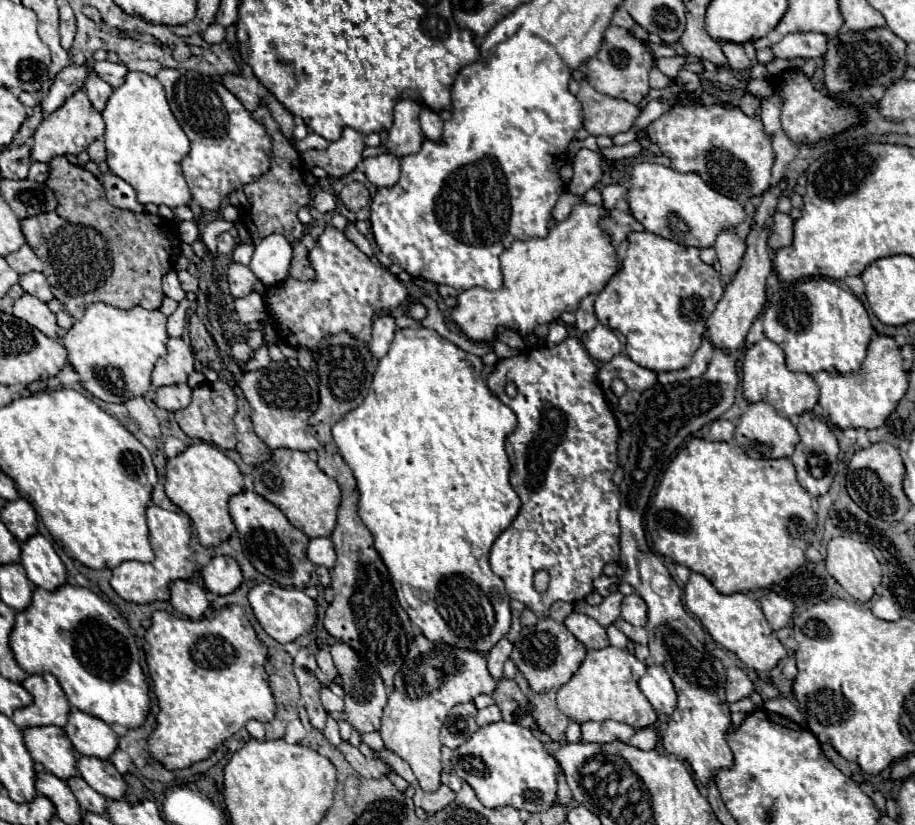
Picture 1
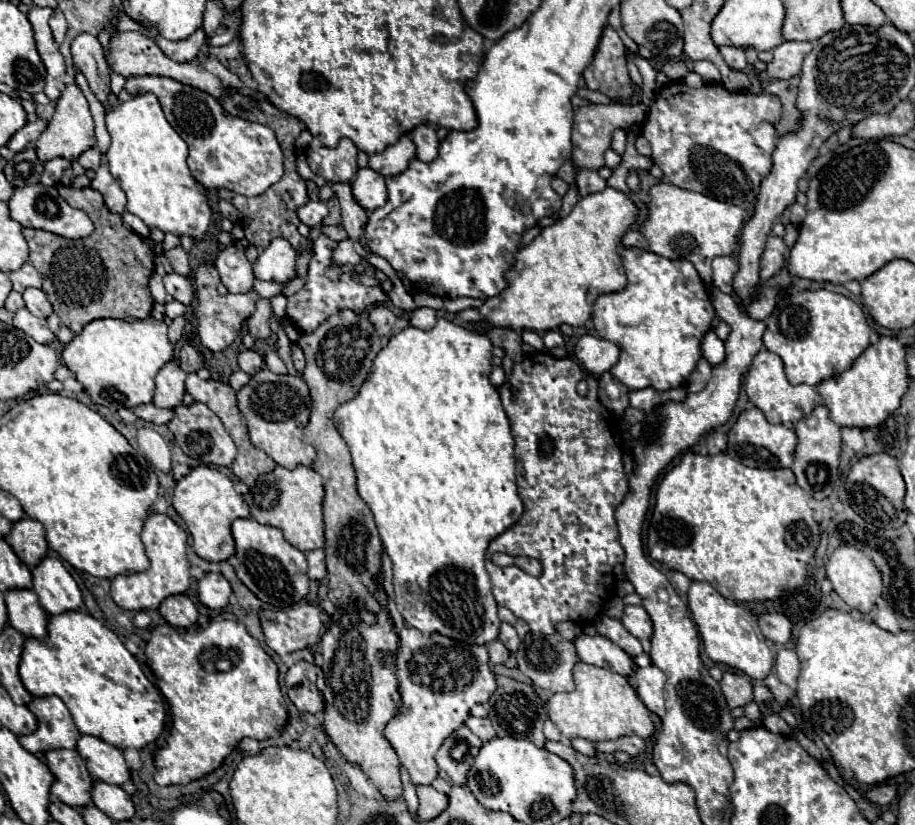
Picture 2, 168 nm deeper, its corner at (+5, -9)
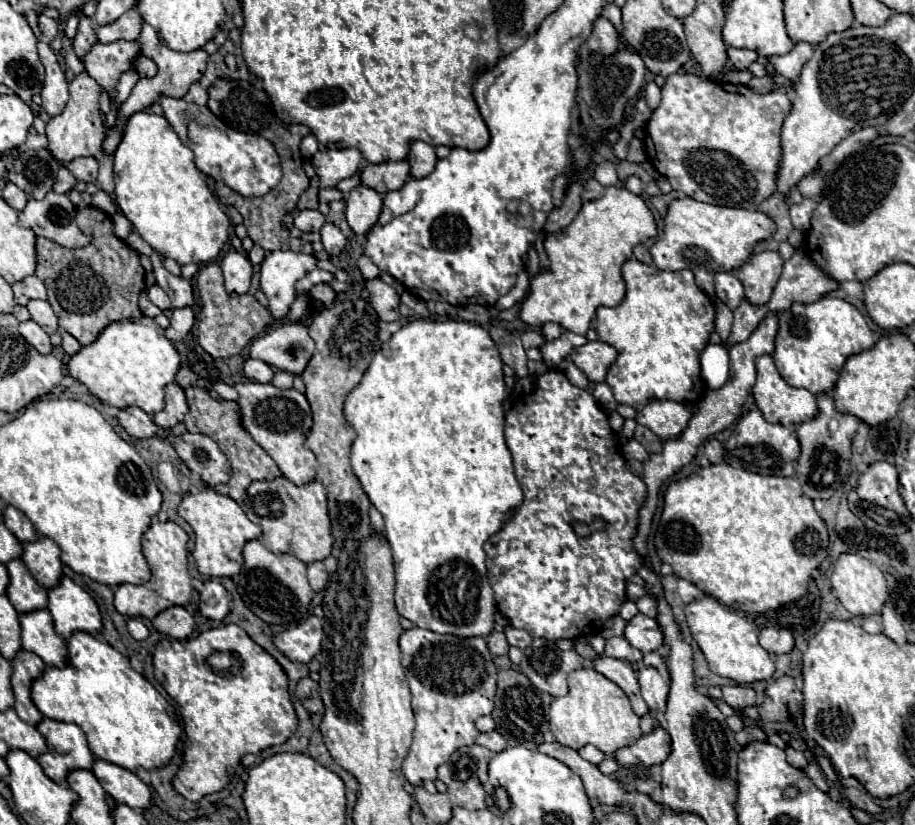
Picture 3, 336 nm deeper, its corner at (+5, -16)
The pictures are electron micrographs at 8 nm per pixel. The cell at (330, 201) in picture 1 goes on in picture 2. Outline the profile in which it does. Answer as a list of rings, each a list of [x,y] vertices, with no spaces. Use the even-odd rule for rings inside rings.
[[[308,201],[296,209],[296,215],[304,225],[314,227],[314,225],[322,223],[322,219],[328,215],[328,209],[322,201]]]

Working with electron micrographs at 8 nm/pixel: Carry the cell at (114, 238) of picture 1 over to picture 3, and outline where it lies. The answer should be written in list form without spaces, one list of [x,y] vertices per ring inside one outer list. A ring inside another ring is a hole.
[[[84,206],[84,208],[78,208],[76,220],[78,220],[80,230],[84,230],[86,234],[90,234],[94,238],[90,248],[92,250],[96,248],[98,254],[102,256],[102,260],[94,260],[94,258],[86,260],[90,250],[66,250],[46,238],[38,238],[36,240],[36,260],[38,260],[36,276],[44,282],[44,286],[48,290],[48,302],[58,318],[58,326],[64,328],[68,334],[72,334],[82,346],[86,346],[86,344],[92,344],[108,324],[118,322],[118,320],[142,318],[142,312],[138,308],[138,298],[144,288],[144,268],[140,264],[140,256],[136,254],[136,250],[132,250],[124,240],[120,240],[114,234],[112,218],[106,212],[92,208],[92,206]]]

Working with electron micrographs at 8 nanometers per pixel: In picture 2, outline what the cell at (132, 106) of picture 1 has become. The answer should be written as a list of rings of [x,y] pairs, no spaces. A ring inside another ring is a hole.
[[[144,93],[132,101],[120,103],[106,115],[106,127],[112,137],[106,161],[112,177],[126,193],[126,211],[140,217],[150,229],[202,239],[208,233],[212,209],[204,189],[192,177],[186,159],[188,145],[166,121],[158,99]]]

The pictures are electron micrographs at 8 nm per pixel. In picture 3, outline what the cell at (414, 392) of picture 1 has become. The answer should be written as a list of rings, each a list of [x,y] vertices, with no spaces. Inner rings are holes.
[[[414,320],[402,330],[398,330],[372,358],[372,364],[364,372],[362,382],[346,396],[344,402],[344,418],[346,422],[356,430],[356,440],[352,442],[352,468],[358,476],[364,492],[368,494],[370,502],[376,506],[376,510],[384,518],[384,536],[392,548],[394,568],[396,568],[396,610],[400,616],[408,618],[414,626],[426,628],[438,634],[452,634],[460,638],[472,638],[482,636],[486,638],[494,630],[494,614],[496,614],[496,602],[494,592],[486,578],[486,552],[484,542],[496,534],[504,524],[508,524],[512,512],[520,508],[524,496],[522,488],[514,476],[512,466],[512,454],[506,446],[504,438],[504,410],[502,402],[506,398],[506,386],[504,386],[504,372],[502,372],[502,360],[498,356],[498,348],[488,336],[488,332],[478,326],[464,320]]]

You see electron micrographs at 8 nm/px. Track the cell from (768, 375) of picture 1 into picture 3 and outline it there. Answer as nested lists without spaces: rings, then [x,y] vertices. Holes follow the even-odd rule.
[[[768,354],[760,356],[756,360],[756,370],[758,370],[758,378],[756,378],[756,384],[752,388],[752,396],[756,400],[756,406],[760,408],[760,412],[764,414],[764,418],[768,422],[772,422],[772,424],[784,424],[784,426],[796,426],[796,424],[814,420],[814,416],[818,412],[816,396],[810,394],[804,388],[792,388],[792,386],[788,386],[782,380],[782,376],[778,374],[772,356],[768,356]]]

